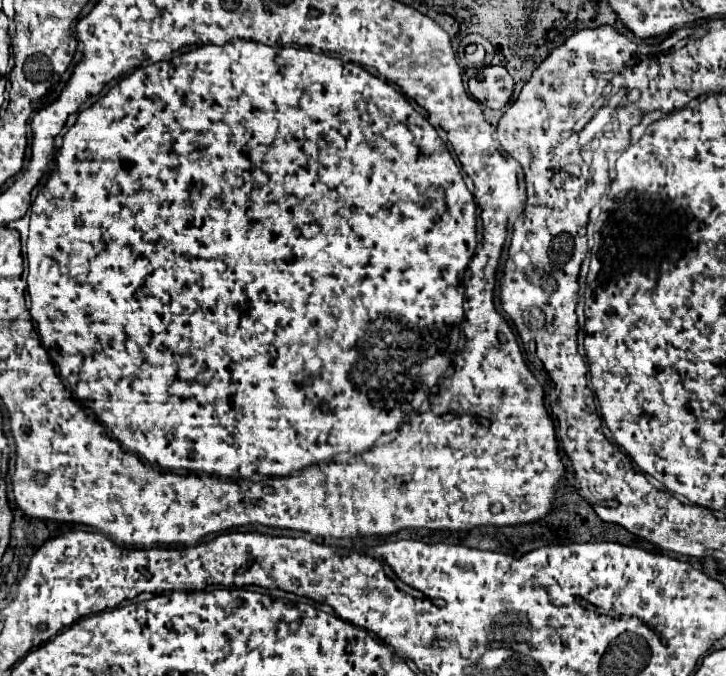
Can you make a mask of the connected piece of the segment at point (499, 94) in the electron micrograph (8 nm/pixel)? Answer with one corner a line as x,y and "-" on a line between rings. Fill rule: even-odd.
488,65
468,81
468,89
482,105
490,109
502,109
512,97
514,79
504,67

